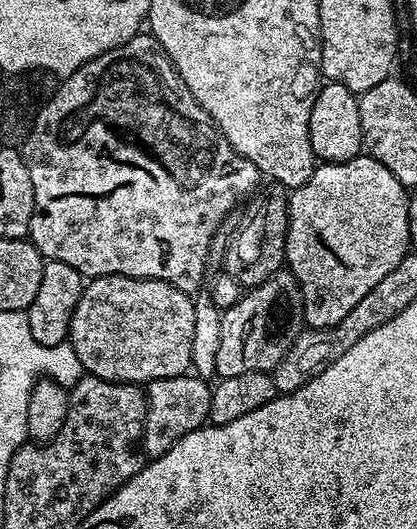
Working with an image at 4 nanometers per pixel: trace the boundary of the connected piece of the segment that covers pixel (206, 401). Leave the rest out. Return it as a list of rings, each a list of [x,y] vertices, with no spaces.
[[[183,375],[156,379],[145,386],[146,422],[142,428],[141,452],[153,459],[164,455],[184,435],[202,428],[207,424],[210,415],[211,386],[197,375]]]

